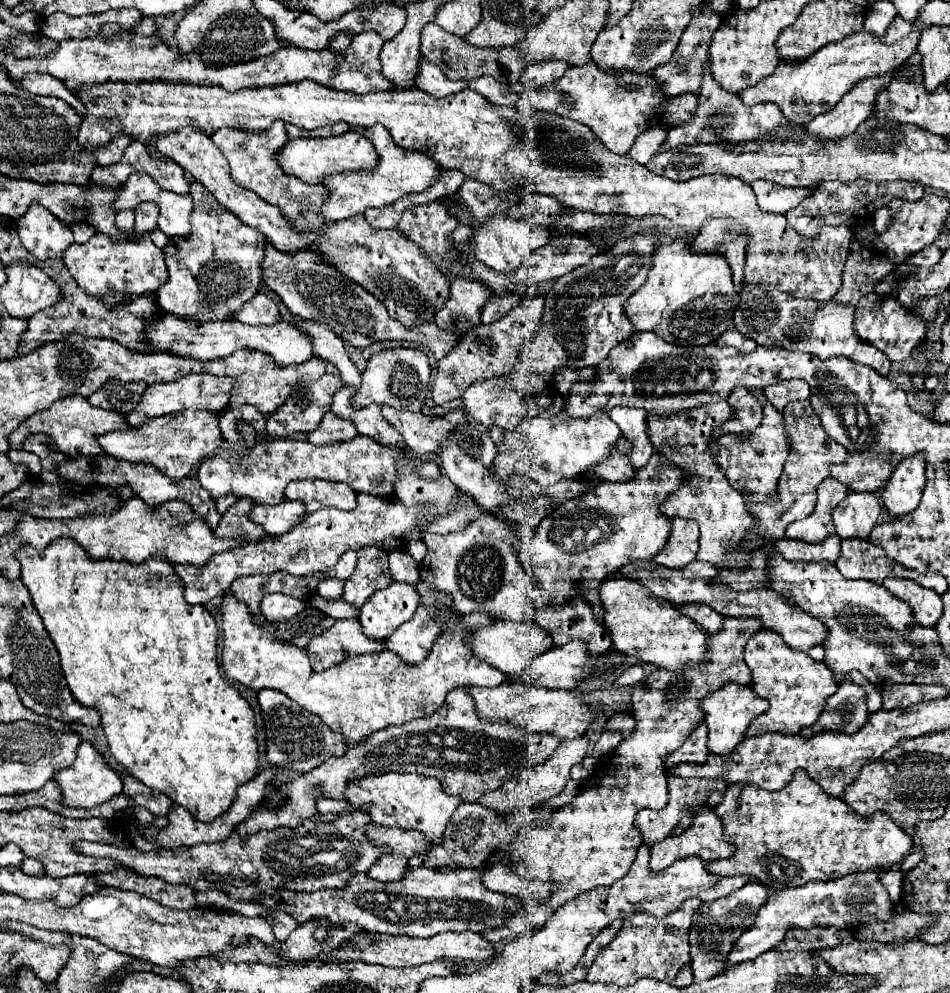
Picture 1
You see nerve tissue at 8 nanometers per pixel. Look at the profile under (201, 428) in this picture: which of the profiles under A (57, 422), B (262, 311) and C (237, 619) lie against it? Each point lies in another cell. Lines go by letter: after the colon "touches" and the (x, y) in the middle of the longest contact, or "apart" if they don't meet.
A: touches (106, 434)
B: apart
C: apart

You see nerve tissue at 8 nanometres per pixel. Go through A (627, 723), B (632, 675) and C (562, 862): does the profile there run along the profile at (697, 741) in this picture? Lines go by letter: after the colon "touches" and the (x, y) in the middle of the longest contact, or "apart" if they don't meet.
A: apart
B: apart
C: touches (678, 747)

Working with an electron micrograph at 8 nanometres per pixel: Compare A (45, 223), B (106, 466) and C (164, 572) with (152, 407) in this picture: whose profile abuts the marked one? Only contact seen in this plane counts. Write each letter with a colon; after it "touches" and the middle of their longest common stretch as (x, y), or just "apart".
A: apart
B: apart
C: apart

